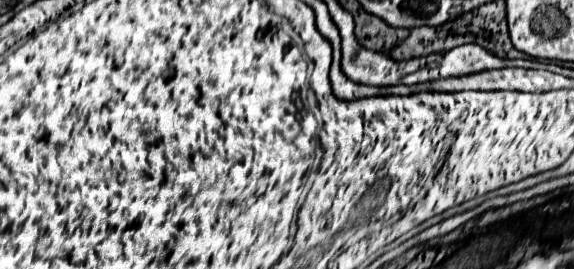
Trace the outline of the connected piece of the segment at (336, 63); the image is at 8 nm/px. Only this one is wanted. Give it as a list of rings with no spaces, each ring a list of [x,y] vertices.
[[[332,44],[332,68],[330,68],[330,84],[332,94],[340,100],[360,100],[370,96],[386,96],[384,88],[376,86],[362,86],[356,82],[350,82],[342,70],[340,70],[340,44]]]

